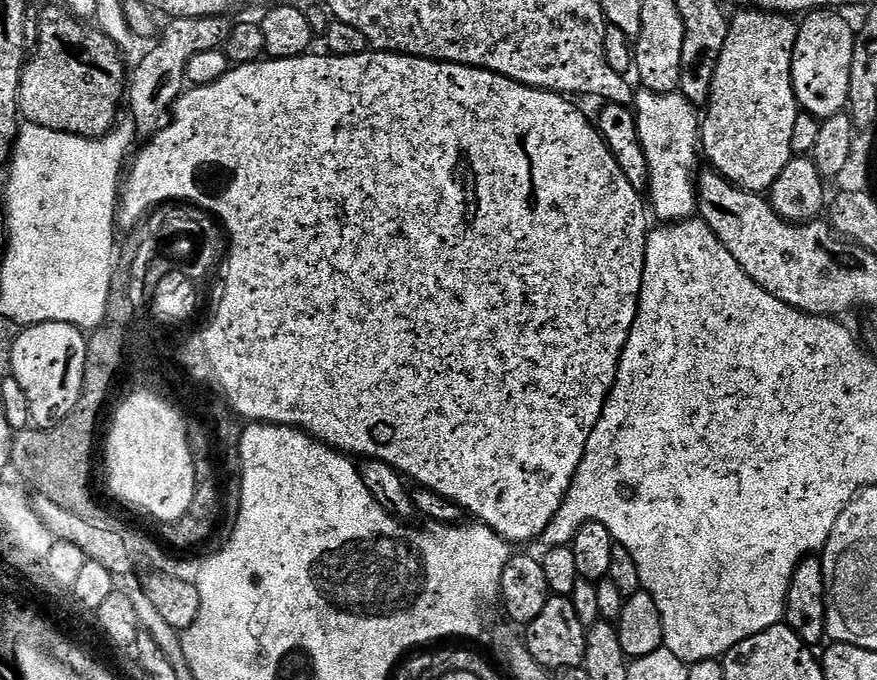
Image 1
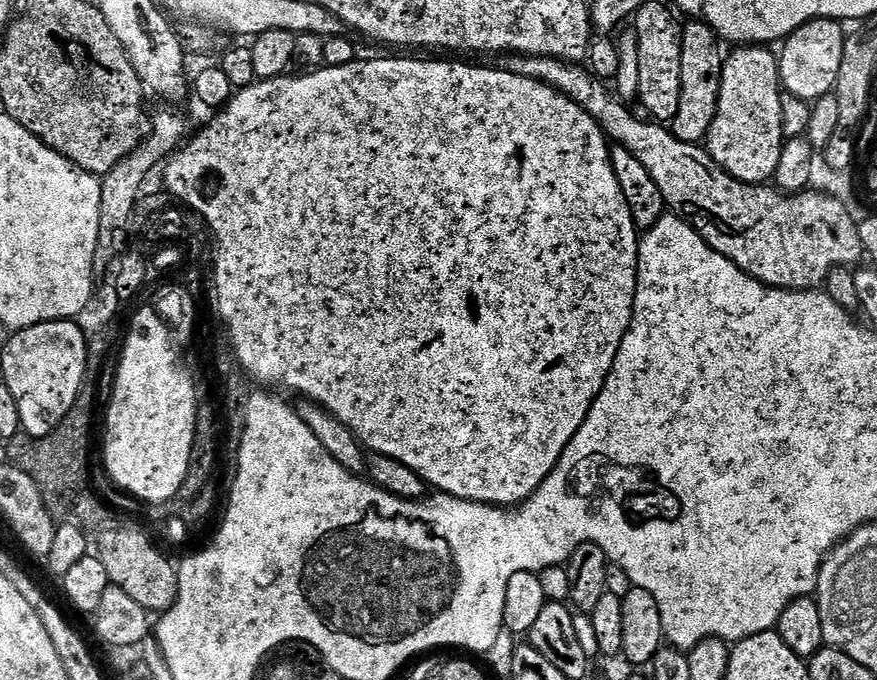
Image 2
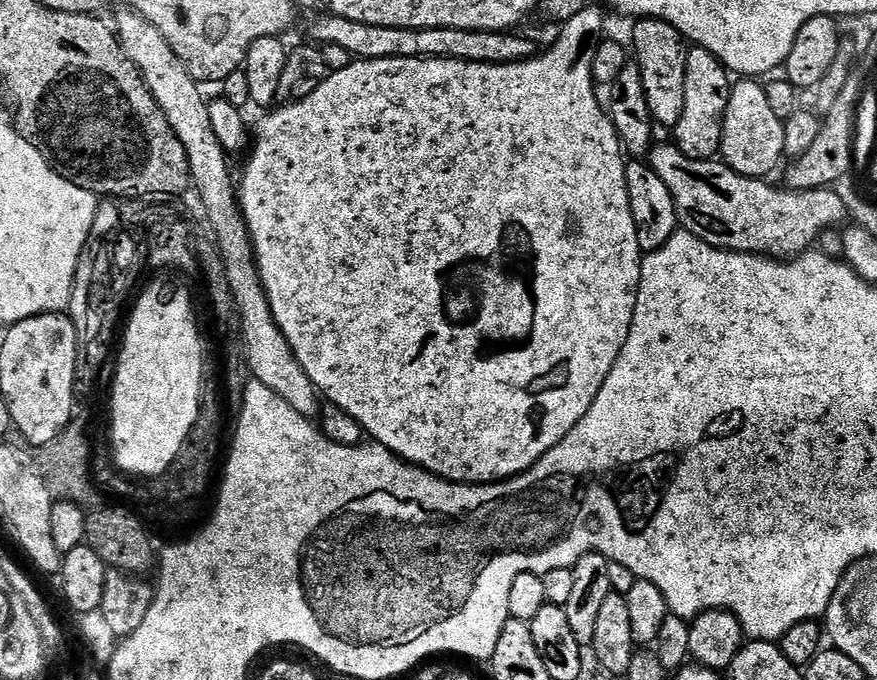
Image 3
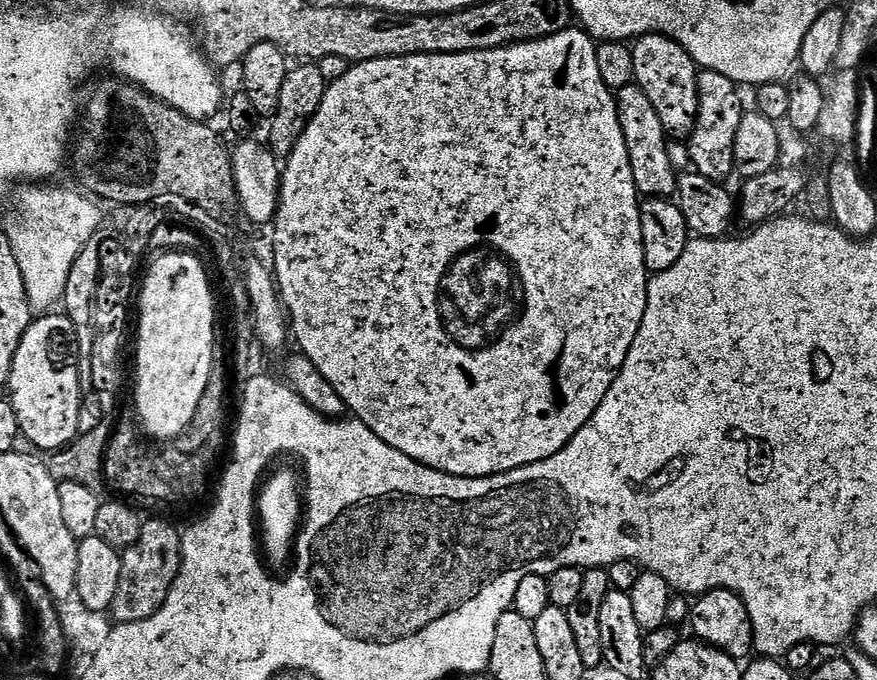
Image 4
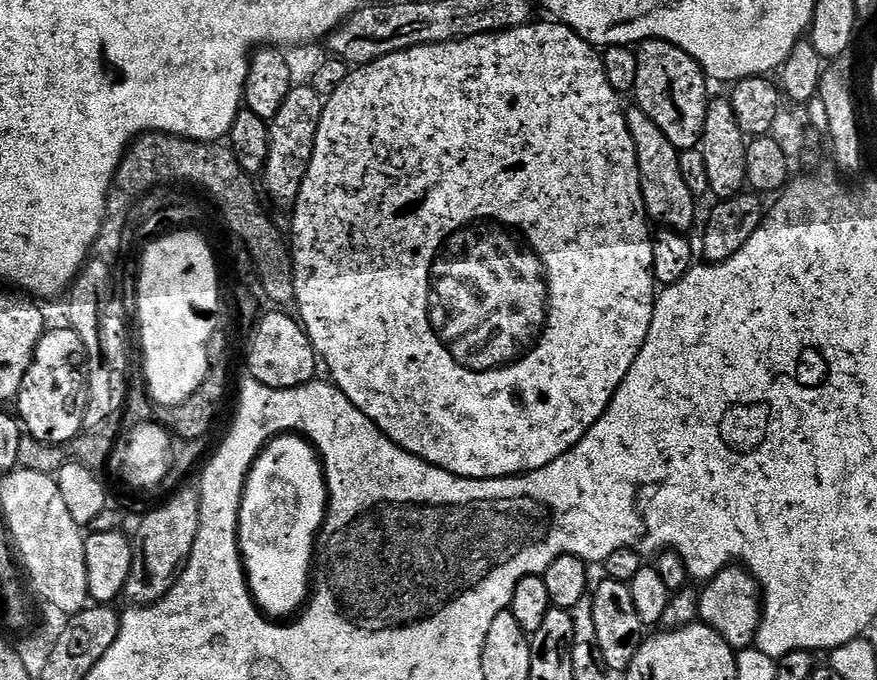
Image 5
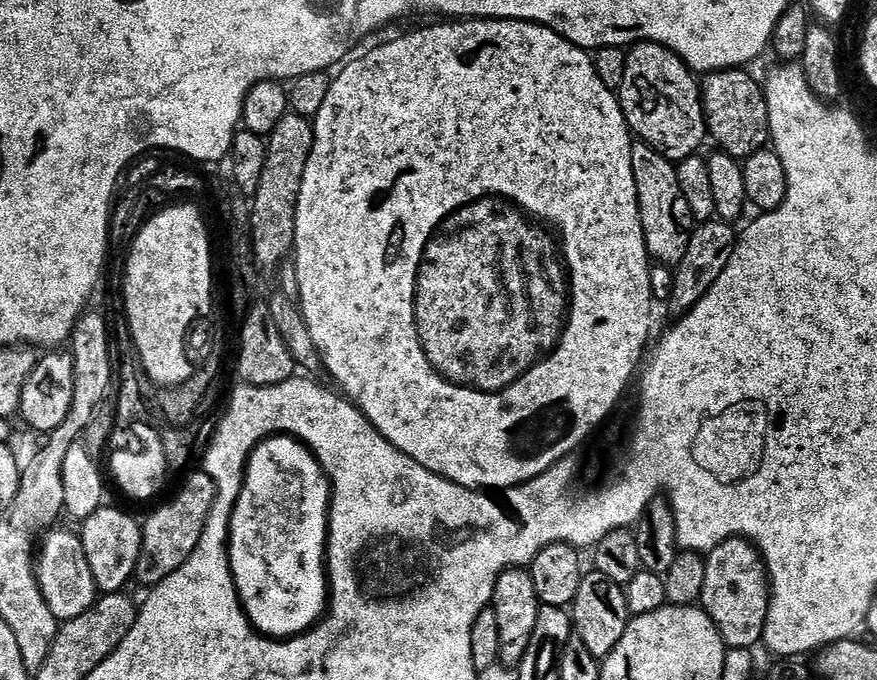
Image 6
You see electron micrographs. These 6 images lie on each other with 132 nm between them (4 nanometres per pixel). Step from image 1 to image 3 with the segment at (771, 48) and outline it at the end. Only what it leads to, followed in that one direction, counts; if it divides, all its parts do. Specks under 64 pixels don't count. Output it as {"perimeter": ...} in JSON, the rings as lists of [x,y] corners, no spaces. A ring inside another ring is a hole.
{"perimeter":[[[740,78],[731,85],[732,96],[726,106],[724,116],[724,133],[722,134],[720,154],[725,164],[740,176],[763,179],[770,176],[780,160],[784,158],[784,121],[774,114],[770,107],[770,98],[766,98],[766,87],[759,79]]]}

